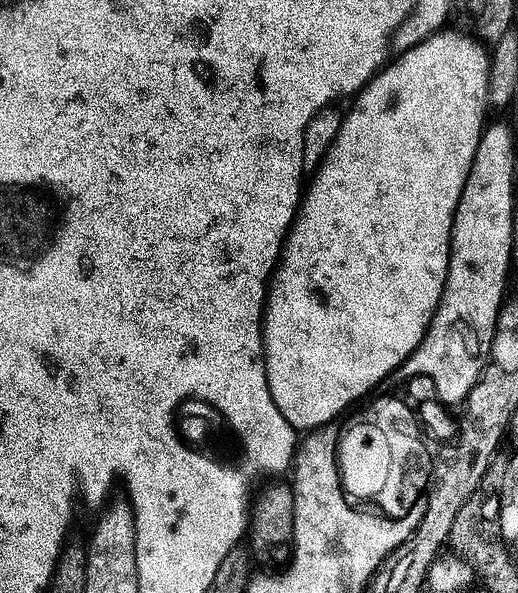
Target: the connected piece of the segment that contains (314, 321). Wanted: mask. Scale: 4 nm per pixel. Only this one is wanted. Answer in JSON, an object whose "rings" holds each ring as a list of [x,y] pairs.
{"rings":[[[443,30],[408,52],[397,55],[395,60],[377,72],[363,92],[355,97],[356,105],[349,112],[347,110],[343,117],[341,132],[327,159],[320,164],[316,181],[313,184],[311,181],[303,197],[302,207],[293,223],[292,231],[284,241],[284,255],[280,257],[280,266],[272,277],[268,290],[268,306],[264,309],[264,365],[268,371],[268,385],[274,398],[274,406],[278,406],[286,422],[290,422],[290,426],[300,434],[315,432],[317,428],[327,428],[329,424],[337,423],[341,419],[339,416],[351,404],[358,403],[367,392],[374,391],[391,372],[399,373],[400,368],[414,355],[416,348],[424,340],[447,286],[456,211],[459,210],[459,202],[474,166],[480,139],[486,129],[484,119],[488,116],[488,110],[490,111],[490,52],[475,35],[467,36],[464,32]]]}

